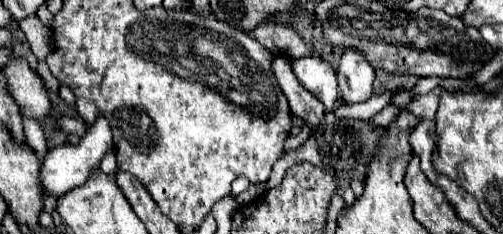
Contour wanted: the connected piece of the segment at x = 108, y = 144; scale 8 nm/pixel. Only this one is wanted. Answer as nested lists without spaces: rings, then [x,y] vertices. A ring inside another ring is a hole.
[[[98,118],[88,134],[80,140],[78,146],[72,146],[72,144],[62,144],[62,146],[56,146],[52,148],[48,154],[46,154],[46,160],[44,160],[44,166],[40,168],[40,182],[42,182],[42,188],[46,194],[52,194],[52,196],[62,196],[70,190],[74,190],[76,186],[82,186],[86,182],[86,178],[90,178],[96,170],[100,170],[100,164],[104,160],[104,156],[114,150],[114,140],[112,140],[112,132],[110,132],[110,126],[108,126],[108,120],[104,118]]]

